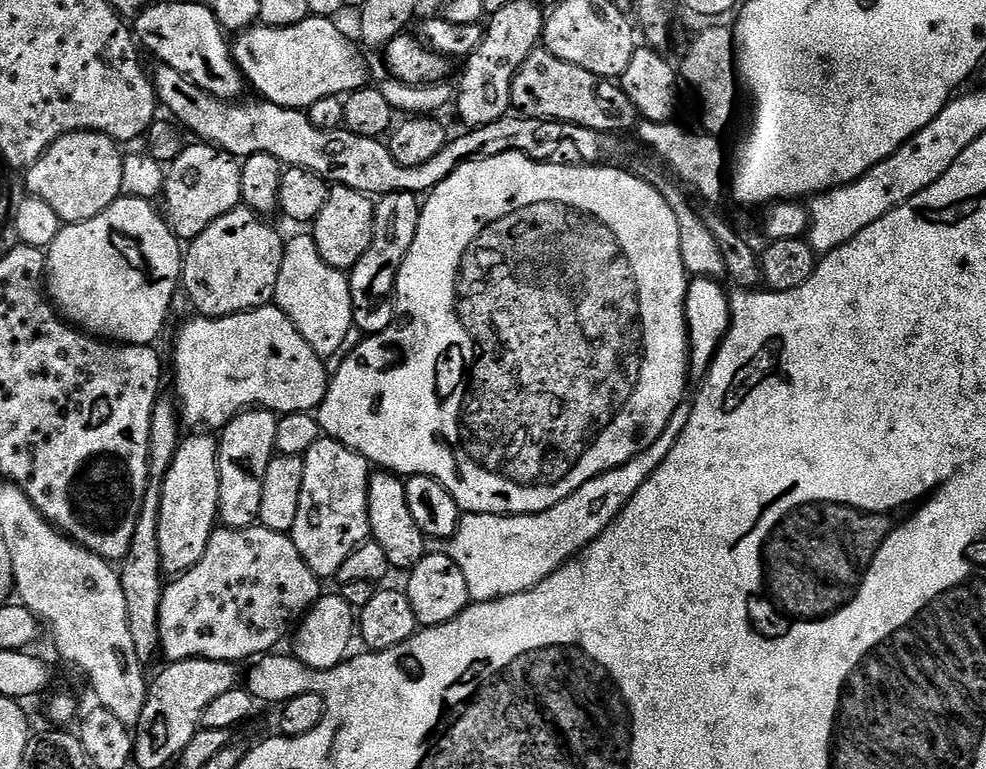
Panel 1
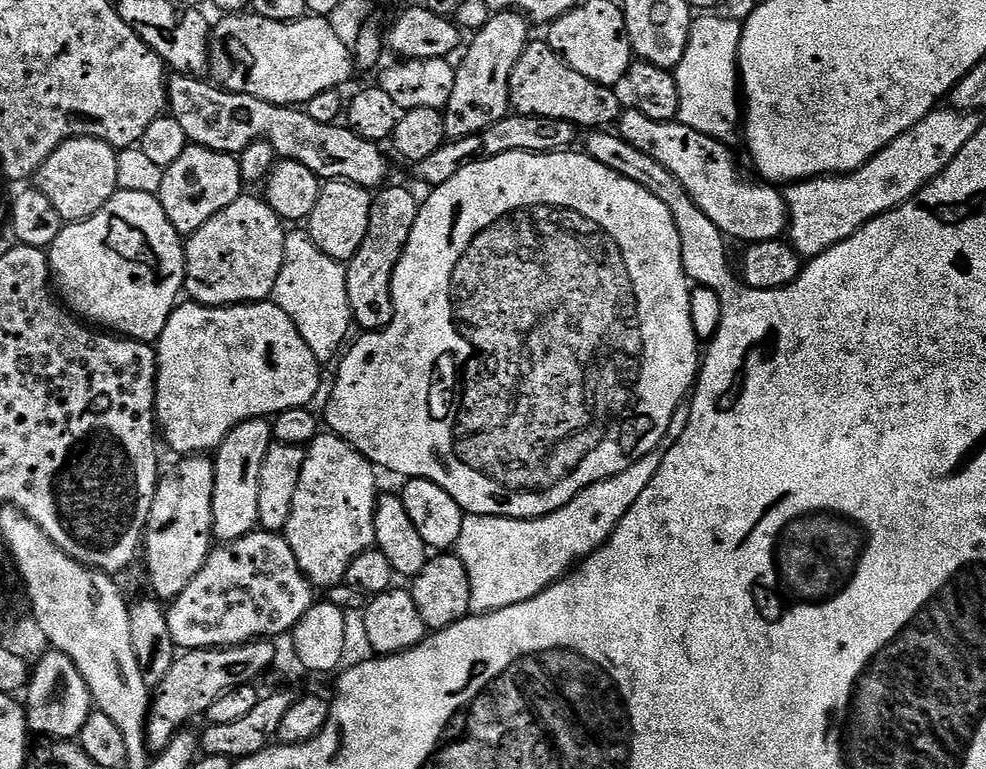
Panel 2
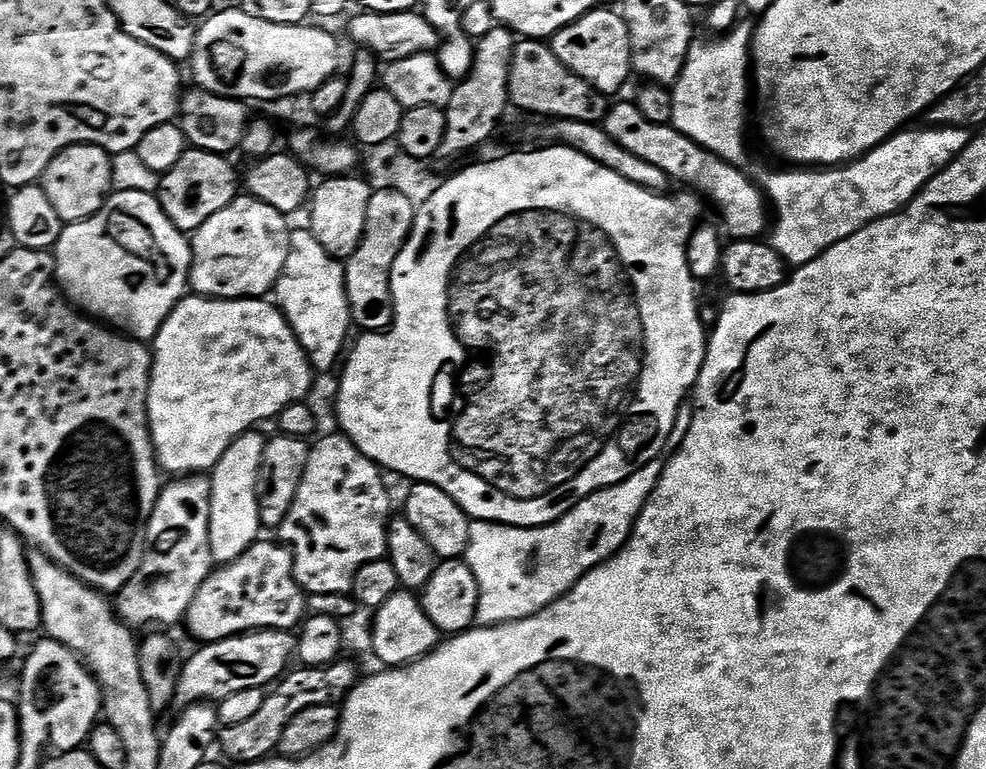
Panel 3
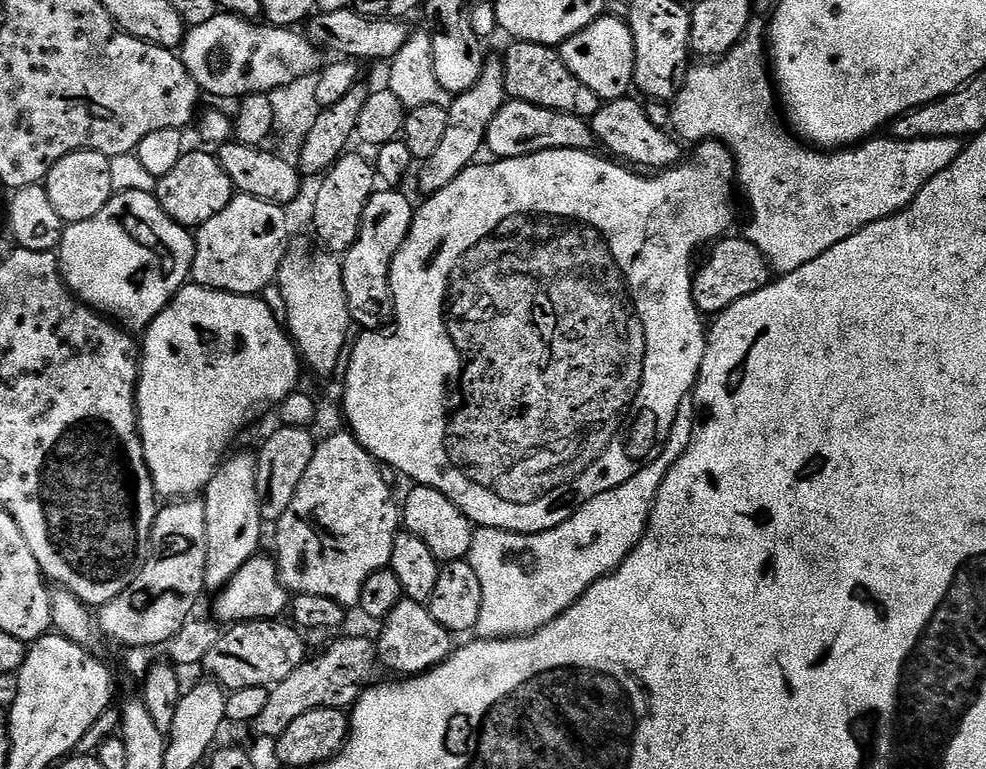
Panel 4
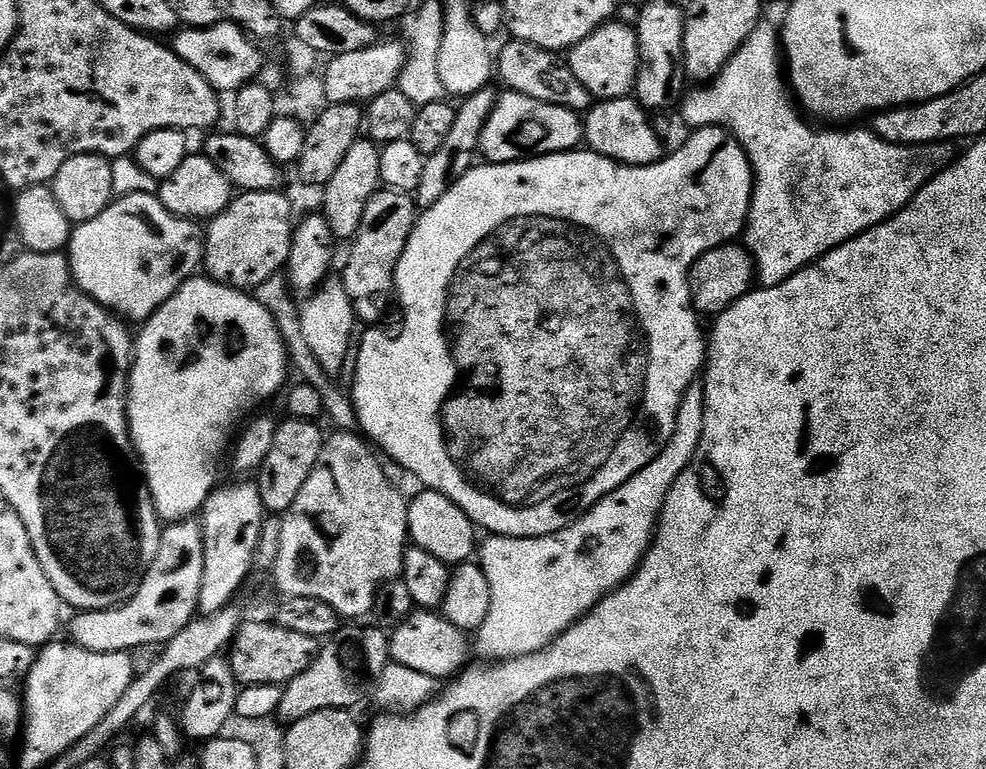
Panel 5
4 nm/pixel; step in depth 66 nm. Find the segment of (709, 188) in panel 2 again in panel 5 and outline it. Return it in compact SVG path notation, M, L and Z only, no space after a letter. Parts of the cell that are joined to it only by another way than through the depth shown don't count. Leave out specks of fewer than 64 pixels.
M632 98L593 103L583 117L583 143L599 156L610 158L618 164L631 164L634 168L656 164L665 155L666 148L660 145L655 130L648 125L648 116L649 113Z

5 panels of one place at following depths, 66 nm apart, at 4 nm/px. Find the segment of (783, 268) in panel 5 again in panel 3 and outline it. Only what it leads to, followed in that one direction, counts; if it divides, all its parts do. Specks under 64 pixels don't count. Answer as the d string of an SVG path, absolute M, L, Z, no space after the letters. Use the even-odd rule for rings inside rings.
M741 18L719 38L712 38L716 40L709 44L700 38L693 39L680 77L670 88L672 127L686 138L698 142L698 146L702 146L707 152L721 156L735 168L744 168L748 160L748 144L744 141L744 131L748 128L753 35L753 21ZM909 127L901 130L888 140L883 140L874 150L865 156L853 160L851 164L839 166L784 166L781 172L764 172L758 176L758 183L766 197L767 203L776 211L776 221L770 224L770 243L774 250L789 266L809 264L818 258L830 246L850 238L858 230L862 230L870 222L878 218L886 218L900 211L919 194L962 150L966 150L970 139L969 129Z

